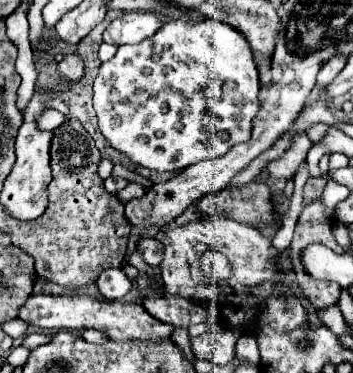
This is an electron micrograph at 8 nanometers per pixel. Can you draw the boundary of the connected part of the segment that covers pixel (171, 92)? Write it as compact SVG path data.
M170 20L170 22L162 24L162 28L154 36L150 36L134 46L120 46L118 52L114 54L114 58L110 58L108 62L104 62L100 66L100 72L94 80L94 110L98 116L98 128L114 150L118 150L126 158L130 158L130 162L134 162L142 168L158 170L158 172L176 172L176 170L184 170L200 160L222 158L226 152L232 150L232 146L246 142L252 136L252 120L258 114L258 106L260 106L258 90L260 90L260 78L258 78L256 64L252 60L250 44L236 28L232 28L224 22L214 22L214 20L202 20L200 24L184 24L182 20Z

